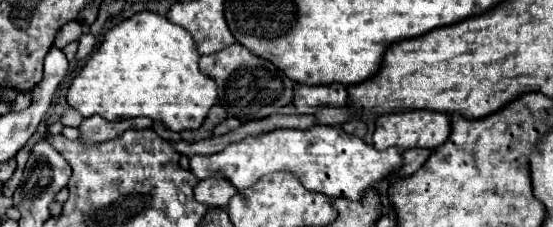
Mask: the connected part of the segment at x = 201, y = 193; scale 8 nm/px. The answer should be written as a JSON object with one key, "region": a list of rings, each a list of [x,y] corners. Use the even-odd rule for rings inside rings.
{"region":[[[210,177],[206,181],[200,181],[194,189],[194,197],[204,203],[206,207],[218,207],[224,209],[228,201],[234,197],[236,189],[224,178]]]}

